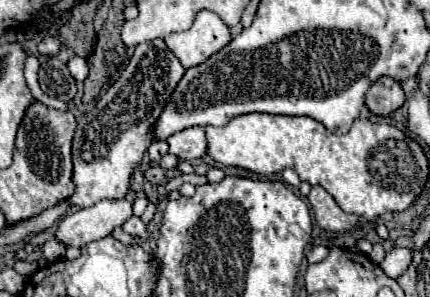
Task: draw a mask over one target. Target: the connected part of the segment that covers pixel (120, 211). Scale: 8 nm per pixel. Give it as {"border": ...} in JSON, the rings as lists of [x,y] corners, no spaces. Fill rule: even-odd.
{"border":[[[127,199],[99,201],[87,209],[75,209],[59,221],[55,239],[67,247],[83,247],[111,235],[131,213],[131,203]]]}

